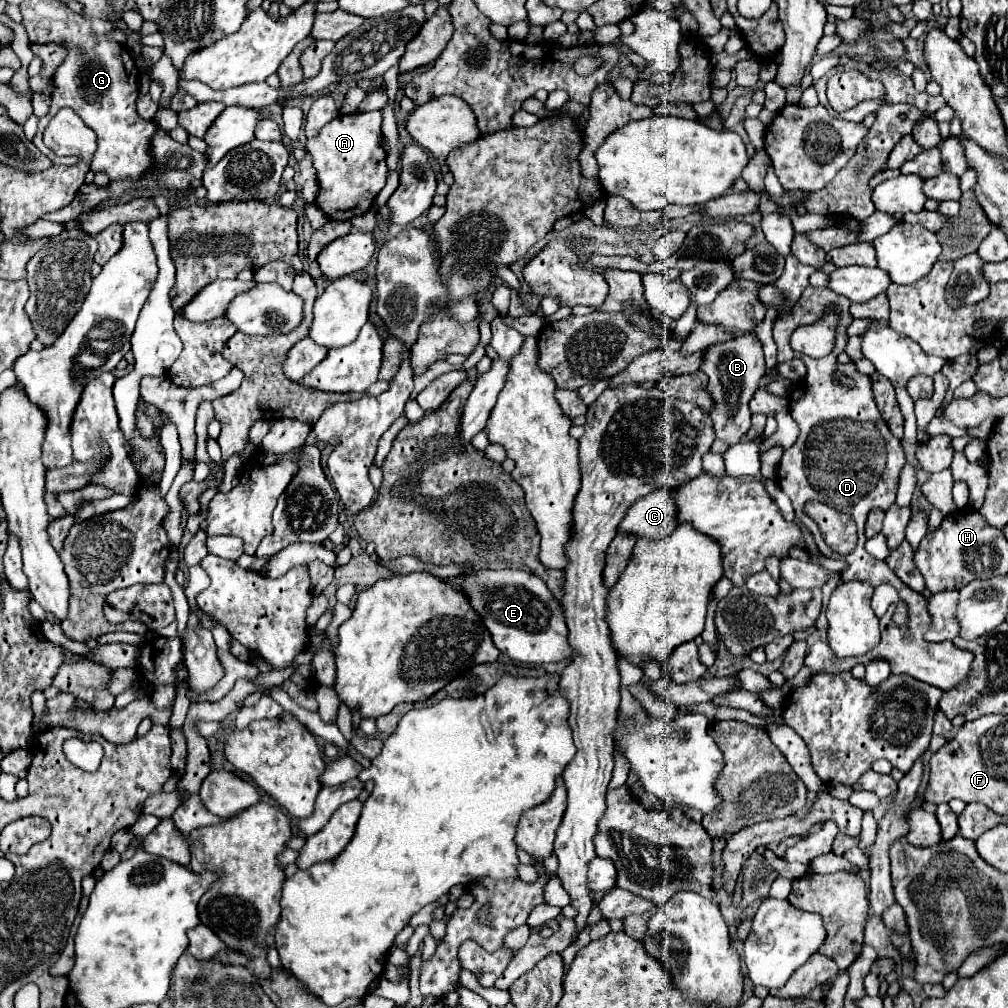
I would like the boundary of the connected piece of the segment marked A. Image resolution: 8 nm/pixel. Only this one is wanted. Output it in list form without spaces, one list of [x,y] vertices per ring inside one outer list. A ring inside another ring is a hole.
[[[382,111],[338,115],[336,119],[322,127],[314,141],[306,143],[320,185],[316,203],[330,219],[346,221],[360,213],[366,213],[372,201],[376,199],[376,193],[386,185],[388,173],[384,163],[386,153],[380,147],[382,141],[380,123]]]

